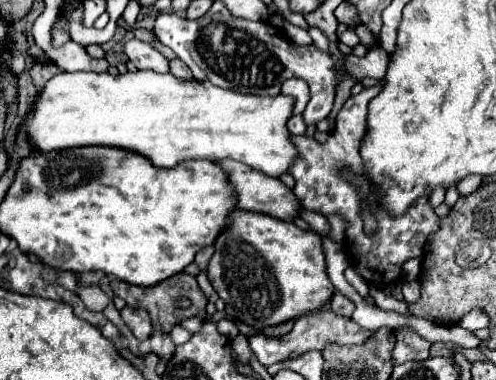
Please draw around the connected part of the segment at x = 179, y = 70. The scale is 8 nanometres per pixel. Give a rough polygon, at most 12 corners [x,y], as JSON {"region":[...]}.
{"region":[[179,58],[171,62],[173,76],[193,78],[191,70]]}

